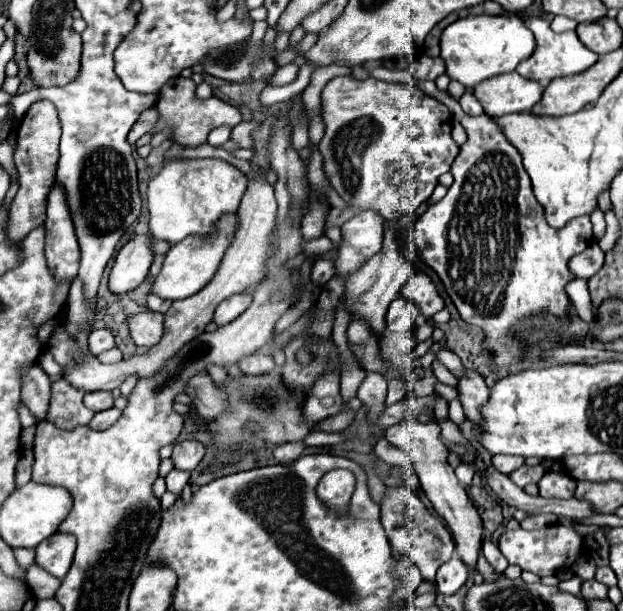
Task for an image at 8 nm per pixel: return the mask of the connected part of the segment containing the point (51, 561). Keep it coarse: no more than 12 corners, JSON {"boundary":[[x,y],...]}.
{"boundary":[[54,533],[36,563],[62,579],[74,561],[74,535]]}

